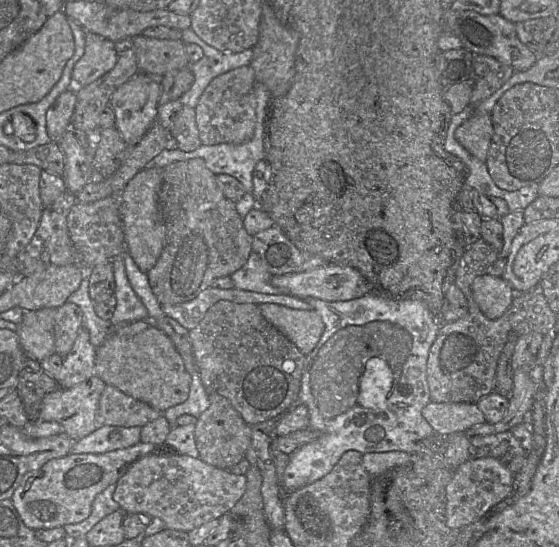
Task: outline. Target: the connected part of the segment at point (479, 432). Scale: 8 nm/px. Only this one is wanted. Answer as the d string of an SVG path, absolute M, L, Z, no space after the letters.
M530 367L513 371L513 389L508 397L508 409L503 419L496 424L483 423L474 426L465 434L467 437L485 436L510 430L527 421L534 401L534 384Z

